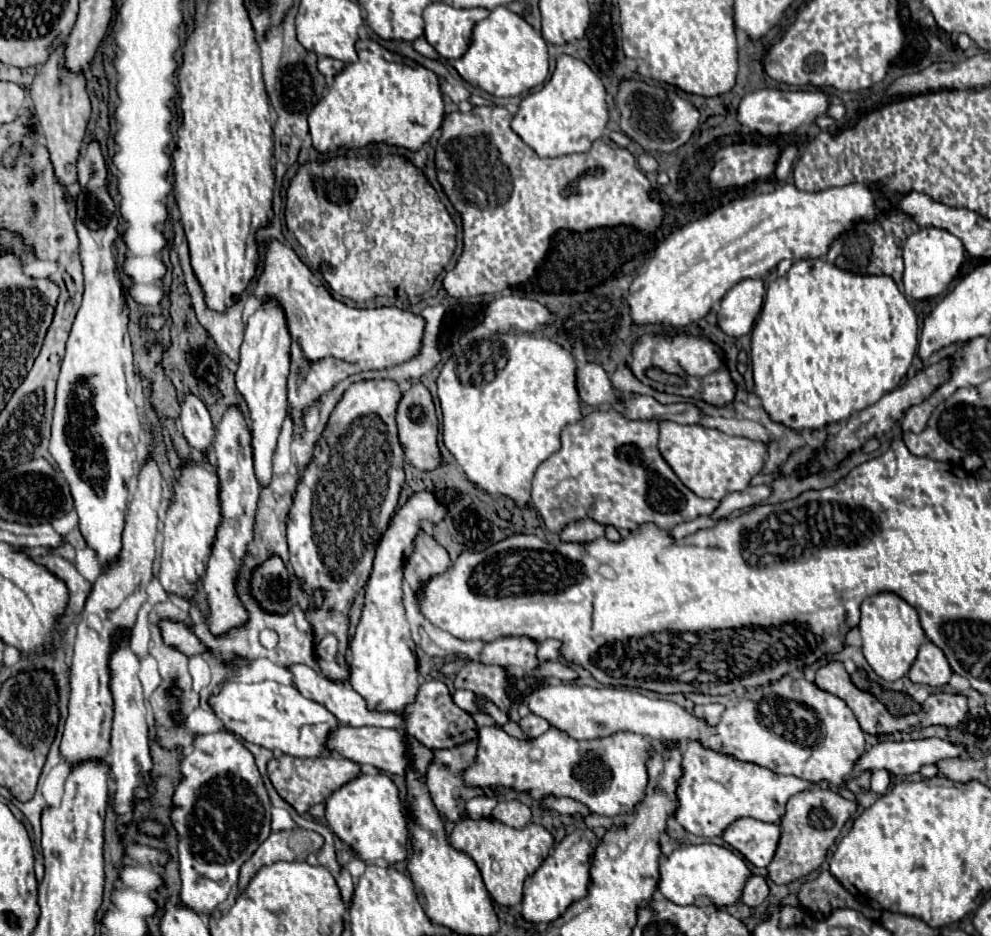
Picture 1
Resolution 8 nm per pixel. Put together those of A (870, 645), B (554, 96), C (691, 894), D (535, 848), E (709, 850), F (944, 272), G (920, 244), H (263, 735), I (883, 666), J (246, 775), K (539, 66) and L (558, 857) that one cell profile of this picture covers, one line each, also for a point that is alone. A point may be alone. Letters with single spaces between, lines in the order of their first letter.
A I
B
C E
D
F G
H
J
K
L

